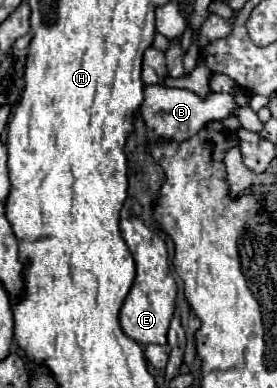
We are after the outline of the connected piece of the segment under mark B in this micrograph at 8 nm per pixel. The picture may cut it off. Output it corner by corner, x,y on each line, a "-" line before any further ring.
145,86
145,100
139,108
147,124
147,132
151,136
163,136
165,140
187,140
193,132
201,130
209,120
223,120
235,114
239,104
235,102
233,94
217,94
209,92
207,98
197,96
191,90
179,88
165,88
165,86

